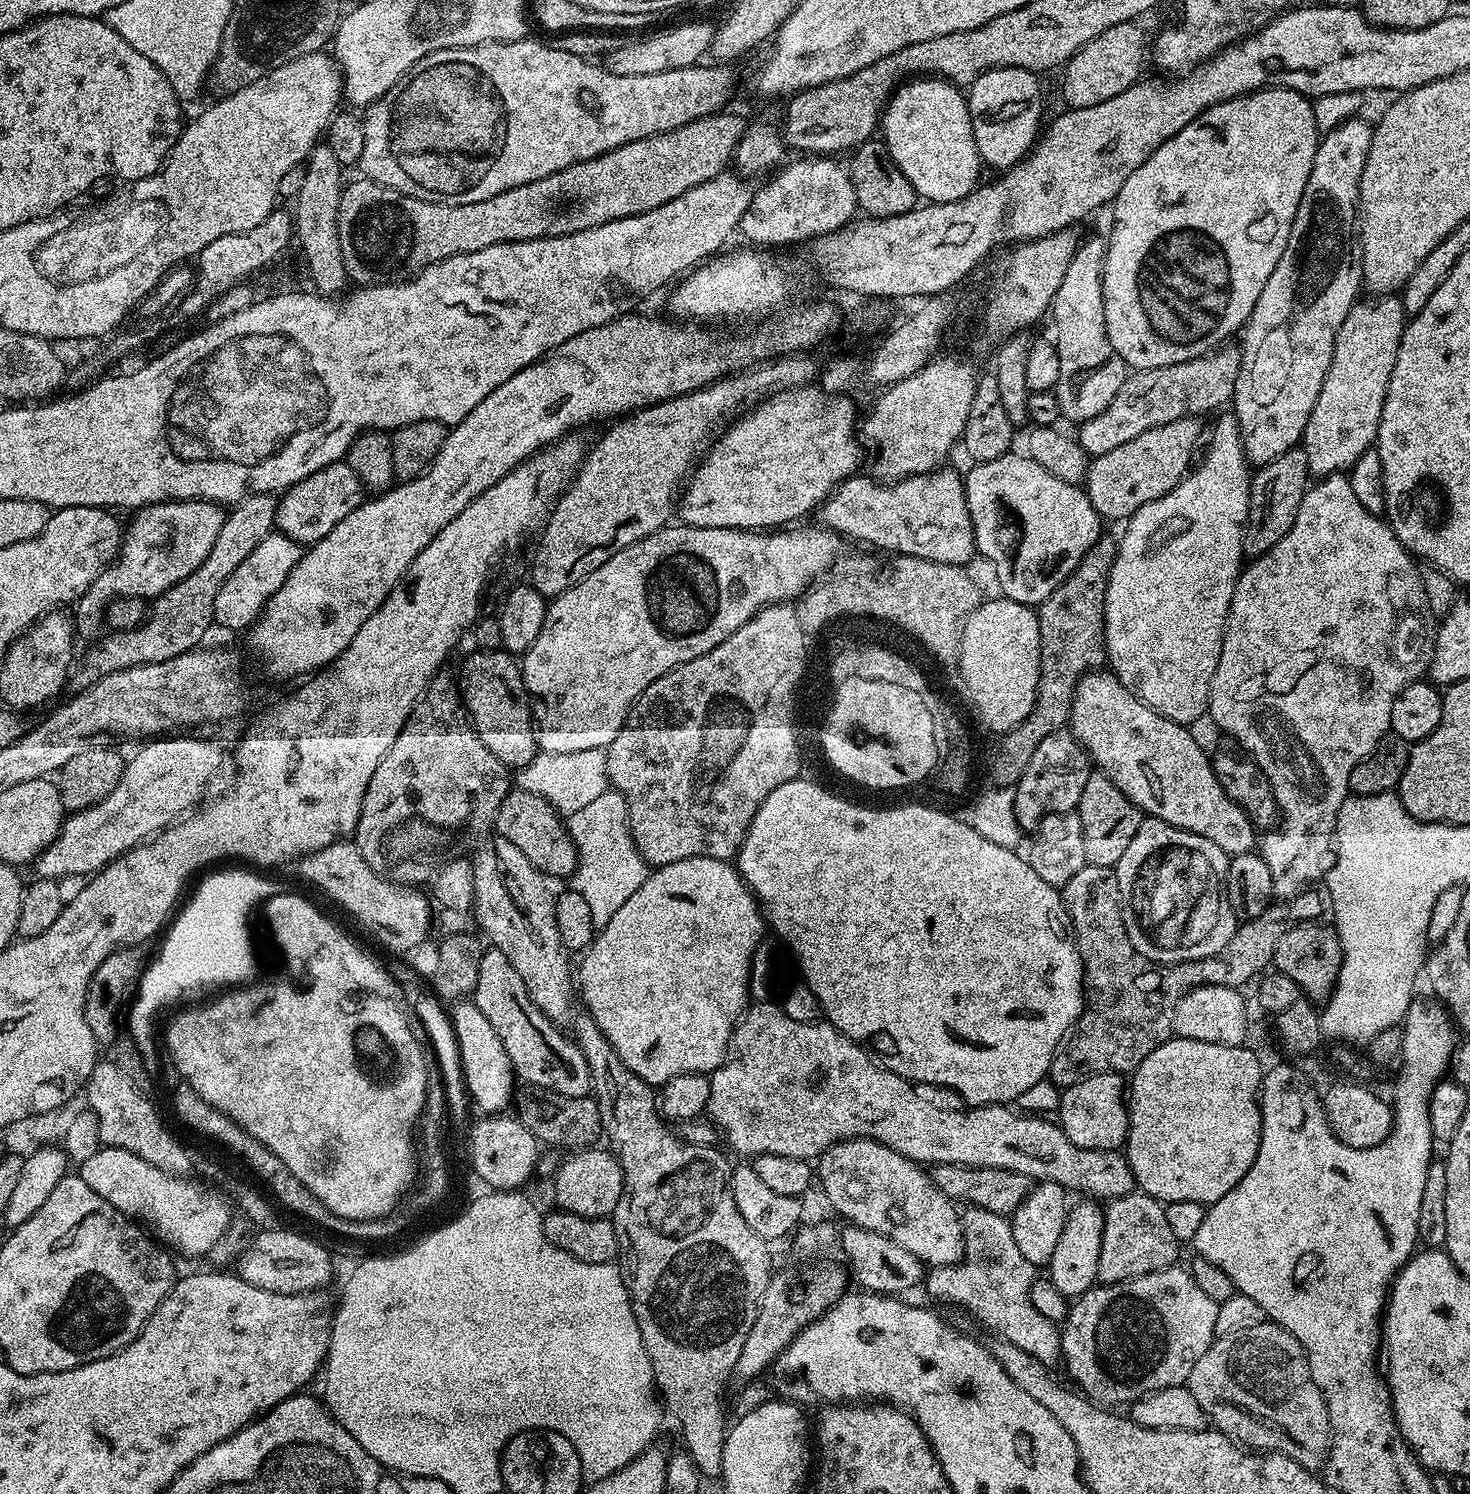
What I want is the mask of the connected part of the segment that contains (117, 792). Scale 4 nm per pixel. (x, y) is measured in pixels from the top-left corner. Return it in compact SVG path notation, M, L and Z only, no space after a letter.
M176 734L171 738L152 738L145 744L148 745L133 760L129 759L125 763L124 773L118 786L114 786L114 790L110 790L110 794L106 794L102 802L81 812L73 812L65 819L64 825L60 827L58 838L54 838L54 842L50 842L48 849L34 862L37 877L57 882L63 881L63 876L87 878L105 868L111 860L118 859L131 848L137 848L138 845L163 832L165 828L172 827L205 799L204 787L207 786L208 779L220 768L218 745L211 744L208 740L195 740L192 734Z

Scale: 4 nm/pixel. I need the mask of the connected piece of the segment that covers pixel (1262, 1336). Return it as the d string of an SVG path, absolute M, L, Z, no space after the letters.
M1265 1322L1234 1334L1217 1336L1206 1354L1194 1362L1186 1386L1190 1394L1194 1394L1198 1406L1202 1406L1215 1431L1224 1433L1248 1450L1281 1452L1313 1474L1323 1469L1328 1460L1328 1450L1332 1447L1332 1423L1324 1405L1324 1396L1310 1374L1304 1348L1279 1324Z

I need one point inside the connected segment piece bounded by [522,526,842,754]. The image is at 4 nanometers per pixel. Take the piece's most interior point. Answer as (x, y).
(670, 597)

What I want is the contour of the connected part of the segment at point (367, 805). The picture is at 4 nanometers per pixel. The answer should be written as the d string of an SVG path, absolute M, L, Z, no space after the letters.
M437 674L433 676L423 696L412 707L412 713L402 730L402 734L398 734L394 746L390 746L386 758L382 758L382 762L378 762L378 770L374 770L374 778L370 778L370 786L366 786L366 798L362 798L362 810L356 823L354 843L357 846L357 850L361 852L362 858L380 876L394 881L395 884L424 886L420 884L426 883L425 885L427 885L429 882L435 881L436 877L440 874L440 870L449 864L451 860L465 859L495 829L499 807L502 806L502 802L510 789L510 769L508 765L498 758L494 758L494 754L490 754L490 750L486 750L480 735L472 727L472 722L467 708L464 707L462 692L458 687L457 681L455 679L452 681L450 677L444 675Z

